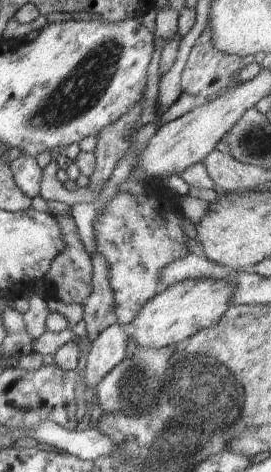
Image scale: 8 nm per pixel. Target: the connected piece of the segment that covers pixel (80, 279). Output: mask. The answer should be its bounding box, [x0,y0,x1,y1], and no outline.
[43,215,92,304]

